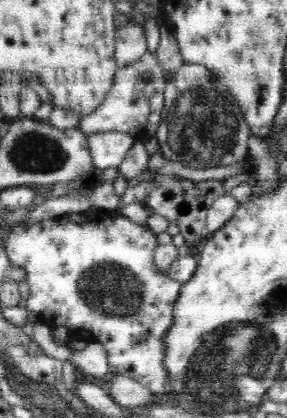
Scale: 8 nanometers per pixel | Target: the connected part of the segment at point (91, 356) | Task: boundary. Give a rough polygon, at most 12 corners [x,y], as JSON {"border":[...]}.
{"border":[[89,342],[69,357],[78,374],[110,377],[107,351]]}

